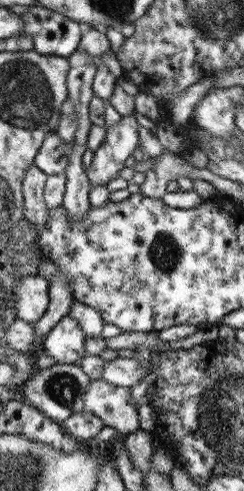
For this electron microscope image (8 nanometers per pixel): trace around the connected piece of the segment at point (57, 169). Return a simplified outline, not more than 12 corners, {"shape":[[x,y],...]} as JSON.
{"shape":[[48,132],[32,164],[64,174],[72,143]]}

